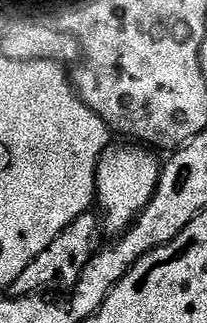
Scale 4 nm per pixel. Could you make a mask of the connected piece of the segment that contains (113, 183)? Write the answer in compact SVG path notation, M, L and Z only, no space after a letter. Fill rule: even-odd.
M110 143L97 161L96 204L101 205L103 229L120 235L133 224L133 220L146 209L157 190L161 178L162 162L152 148L137 143Z

